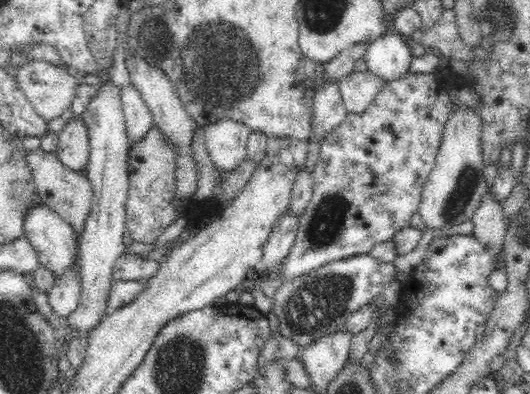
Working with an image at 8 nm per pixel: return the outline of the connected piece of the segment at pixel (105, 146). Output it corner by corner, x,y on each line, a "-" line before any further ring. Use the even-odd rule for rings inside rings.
106,75
102,76
101,85
96,87
96,93
90,98
81,116
90,140
85,174
92,187
92,201
90,213
84,221
83,236
79,241
81,292
78,307
67,317
67,333
74,329
87,333
110,312
107,298
111,290
112,271
120,255
127,249
122,239
129,185
126,161
131,143
126,131
121,89
108,80

